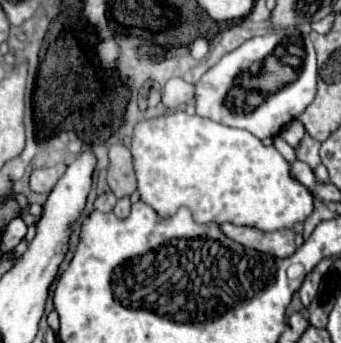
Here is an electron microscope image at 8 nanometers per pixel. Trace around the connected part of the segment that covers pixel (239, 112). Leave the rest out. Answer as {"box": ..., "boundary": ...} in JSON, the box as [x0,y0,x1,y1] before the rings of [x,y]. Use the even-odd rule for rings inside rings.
{"box":[195,29,317,139],"boundary":[[[275,29],[275,31],[269,31],[269,33],[265,33],[265,35],[257,35],[257,37],[251,37],[251,39],[247,39],[247,41],[245,41],[245,43],[243,43],[243,45],[239,45],[239,47],[237,47],[237,49],[235,49],[235,51],[231,51],[231,53],[227,53],[227,55],[225,55],[225,57],[223,57],[223,59],[221,59],[221,61],[219,61],[219,63],[217,63],[217,65],[213,65],[213,67],[211,67],[211,69],[209,69],[209,71],[207,71],[207,73],[205,73],[205,75],[203,75],[203,77],[201,77],[201,79],[199,79],[199,83],[197,83],[197,85],[195,85],[195,99],[197,99],[197,115],[201,115],[201,117],[205,117],[205,119],[211,119],[211,121],[217,121],[217,123],[221,123],[221,125],[229,125],[229,127],[237,127],[237,129],[245,129],[245,131],[249,131],[249,133],[253,133],[253,135],[255,135],[255,137],[257,137],[257,139],[265,139],[265,137],[275,137],[275,135],[279,135],[279,131],[281,131],[281,129],[283,129],[283,127],[285,127],[285,125],[287,125],[287,123],[291,123],[291,121],[293,121],[293,119],[295,119],[295,117],[297,117],[297,115],[299,115],[299,113],[301,113],[301,111],[303,111],[303,109],[305,109],[305,107],[307,107],[307,105],[309,105],[309,103],[311,103],[311,101],[313,101],[313,97],[315,97],[315,91],[317,91],[317,63],[315,63],[315,49],[313,49],[313,43],[311,43],[311,39],[309,39],[309,35],[305,35],[305,33],[301,33],[301,31],[299,31],[299,29]],[[267,59],[269,59],[269,65],[273,65],[273,67],[271,67],[271,75],[269,75],[269,77],[267,77],[267,73],[263,73],[263,75],[257,75],[257,77],[255,77],[255,79],[253,79],[253,81],[259,81],[259,79],[263,79],[263,81],[259,81],[259,85],[257,85],[257,89],[255,89],[255,91],[253,91],[253,93],[249,93],[249,97],[247,97],[247,99],[245,99],[245,97],[243,97],[243,103],[241,103],[241,105],[239,105],[239,103],[233,103],[233,97],[227,97],[227,95],[229,95],[229,91],[231,91],[231,87],[233,87],[233,81],[235,81],[235,79],[237,79],[237,77],[239,77],[239,75],[241,75],[241,73],[243,73],[243,69],[247,69],[247,71],[249,71],[249,69],[251,69],[251,67],[253,67],[253,65],[265,65],[265,63],[267,63]]]}

